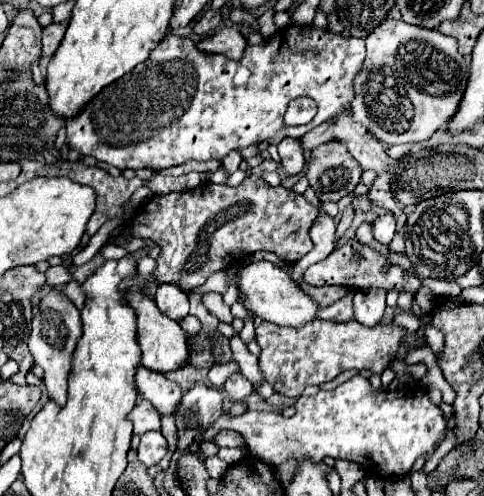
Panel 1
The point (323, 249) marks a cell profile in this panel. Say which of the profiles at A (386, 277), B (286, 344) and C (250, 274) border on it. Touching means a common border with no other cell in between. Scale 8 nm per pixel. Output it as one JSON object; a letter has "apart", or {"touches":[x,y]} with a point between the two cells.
{"A":{"touches":[317,261]},"B":"apart","C":{"touches":[292,280]}}

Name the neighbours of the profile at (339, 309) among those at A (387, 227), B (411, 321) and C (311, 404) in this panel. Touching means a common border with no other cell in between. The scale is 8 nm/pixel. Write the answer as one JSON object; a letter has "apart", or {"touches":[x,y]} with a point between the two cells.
{"A":"apart","B":"apart","C":"apart"}

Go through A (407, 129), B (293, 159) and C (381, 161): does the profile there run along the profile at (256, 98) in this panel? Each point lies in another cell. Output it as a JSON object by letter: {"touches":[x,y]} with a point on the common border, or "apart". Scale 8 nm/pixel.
{"A":{"touches":[357,75]},"B":{"touches":[288,137]},"C":{"touches":[324,122]}}

